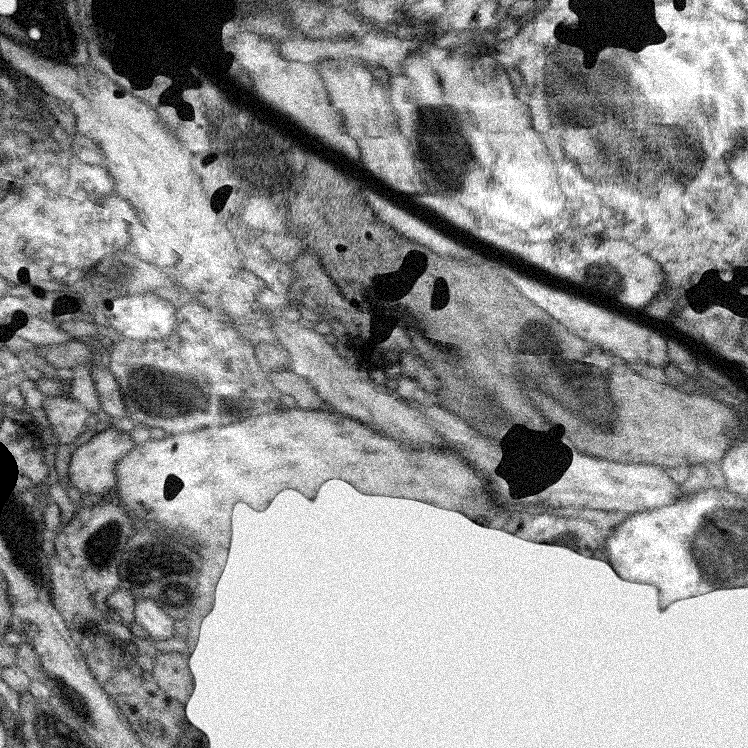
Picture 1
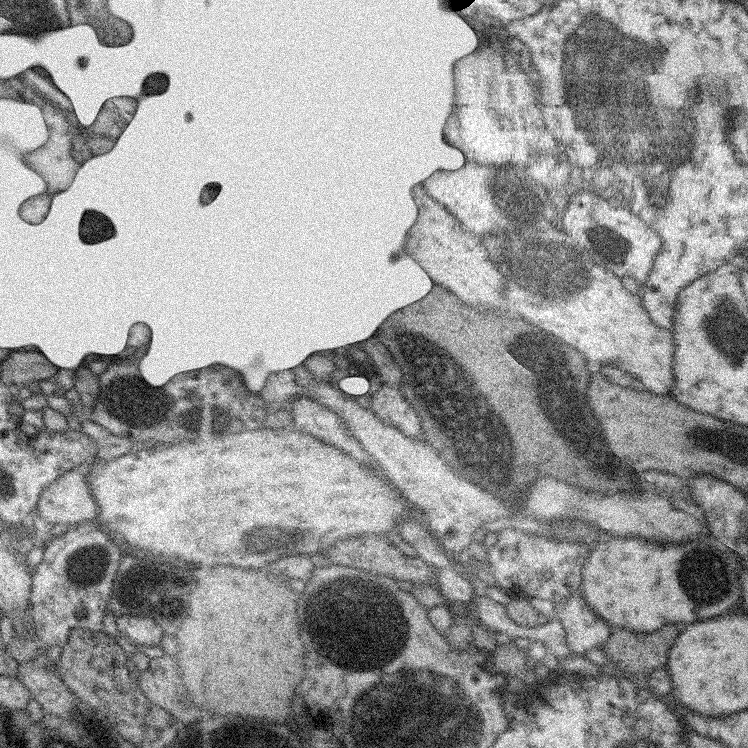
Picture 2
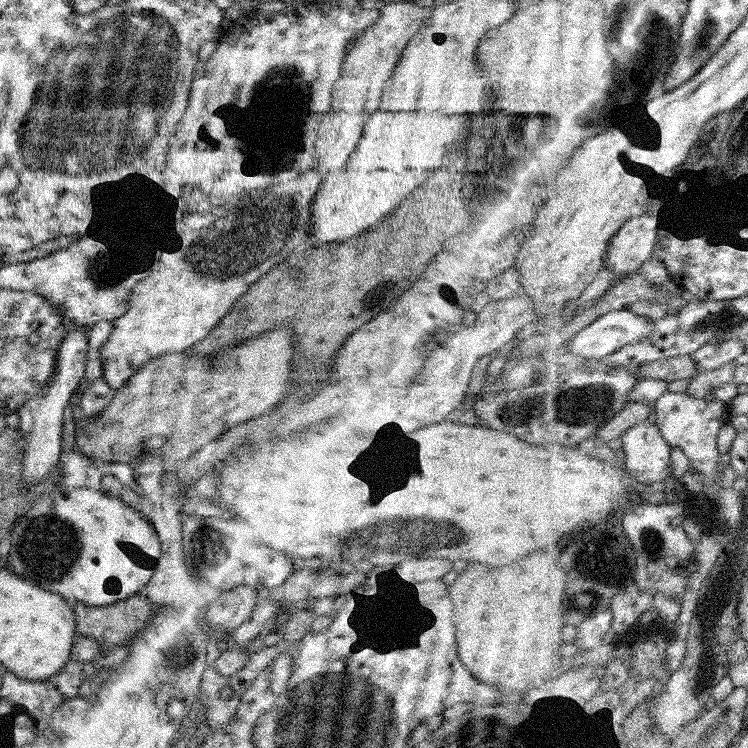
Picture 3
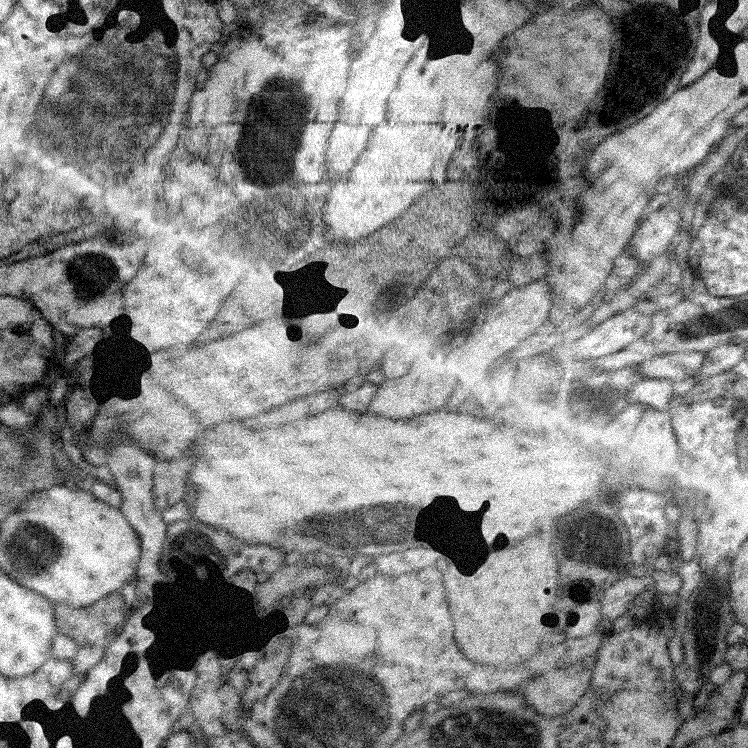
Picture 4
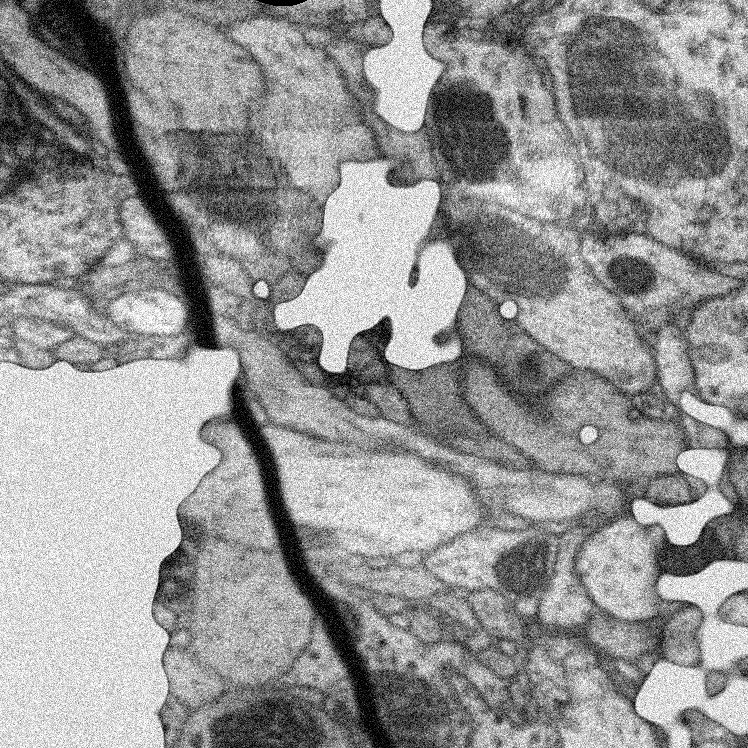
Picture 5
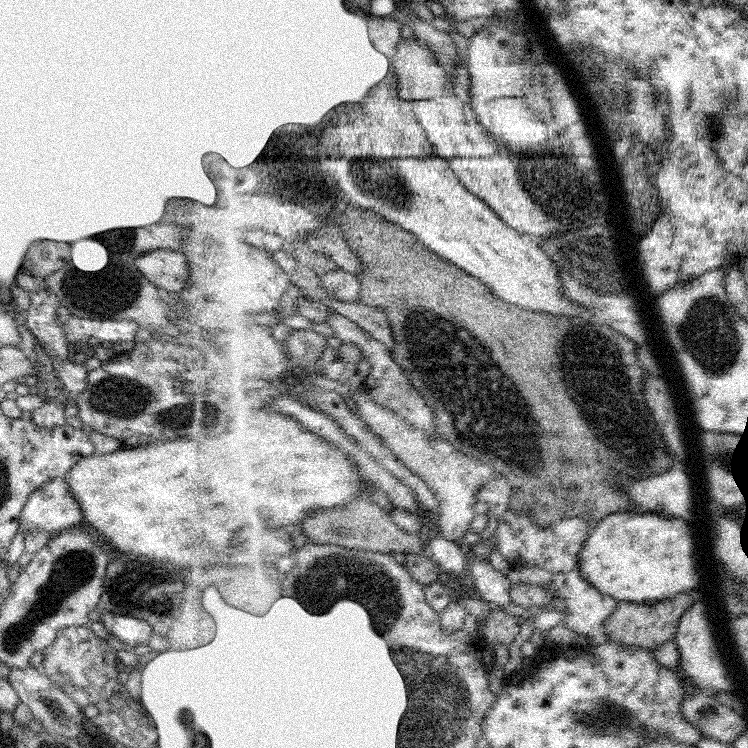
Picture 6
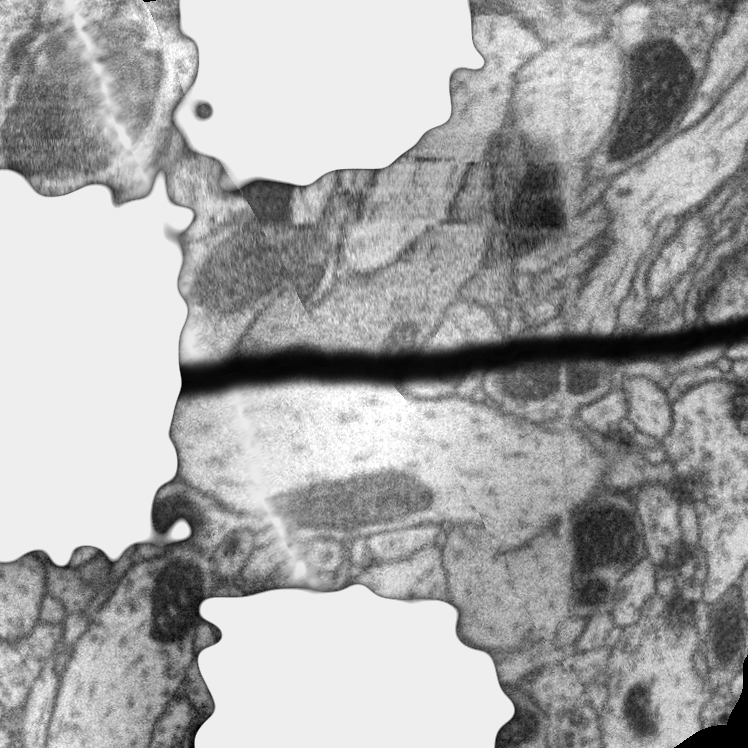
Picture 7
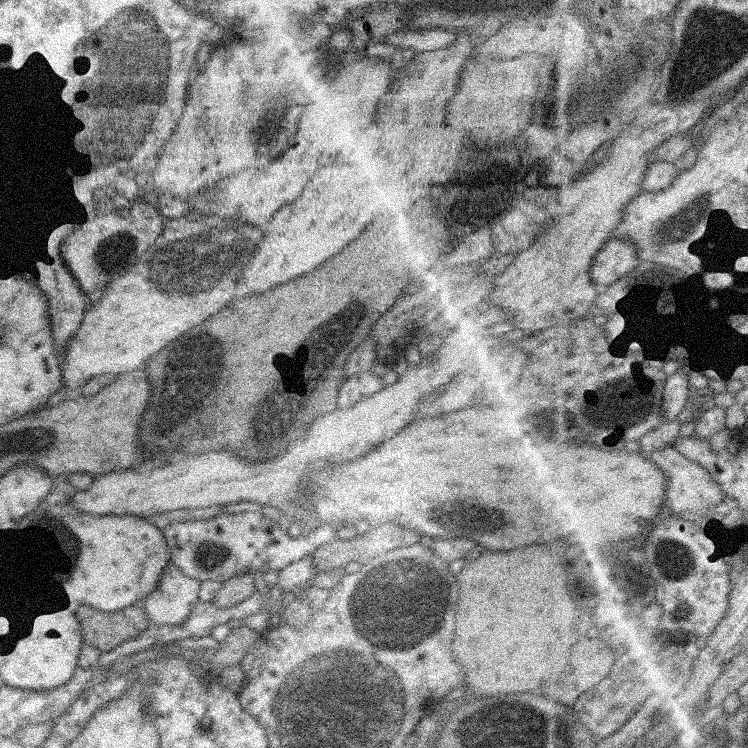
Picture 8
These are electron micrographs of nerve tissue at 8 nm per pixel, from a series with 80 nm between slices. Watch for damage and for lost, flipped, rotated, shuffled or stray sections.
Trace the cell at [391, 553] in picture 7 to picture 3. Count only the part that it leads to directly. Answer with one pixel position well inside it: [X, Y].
[410, 572]

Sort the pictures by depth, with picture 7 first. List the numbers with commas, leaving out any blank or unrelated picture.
7, 4, 3, 5, 1, 8, 2, 6

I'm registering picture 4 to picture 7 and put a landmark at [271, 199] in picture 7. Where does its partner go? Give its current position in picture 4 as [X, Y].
[267, 161]

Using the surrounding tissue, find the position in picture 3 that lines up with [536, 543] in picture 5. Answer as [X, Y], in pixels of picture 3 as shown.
[204, 530]

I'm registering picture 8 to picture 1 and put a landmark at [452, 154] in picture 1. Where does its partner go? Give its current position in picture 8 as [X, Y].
[259, 128]

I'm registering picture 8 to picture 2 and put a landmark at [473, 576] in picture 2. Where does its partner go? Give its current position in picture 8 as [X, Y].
[283, 556]

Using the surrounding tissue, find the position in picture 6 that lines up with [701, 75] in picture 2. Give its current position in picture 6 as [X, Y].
[693, 82]

